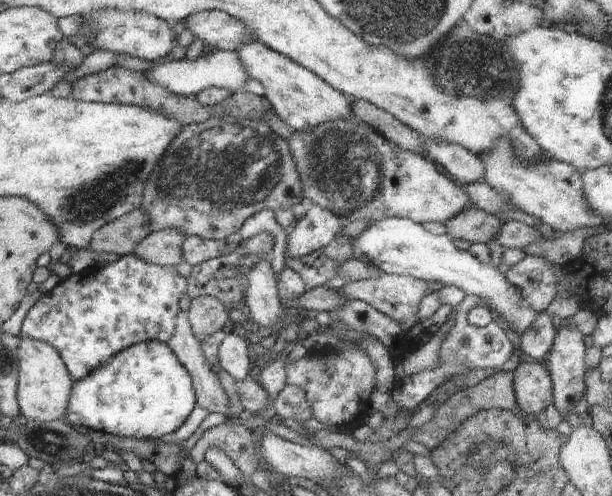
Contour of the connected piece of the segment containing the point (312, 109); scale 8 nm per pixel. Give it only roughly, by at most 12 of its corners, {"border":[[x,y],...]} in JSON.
{"border":[[265,46],[236,51],[295,130],[354,116],[349,97]]}

